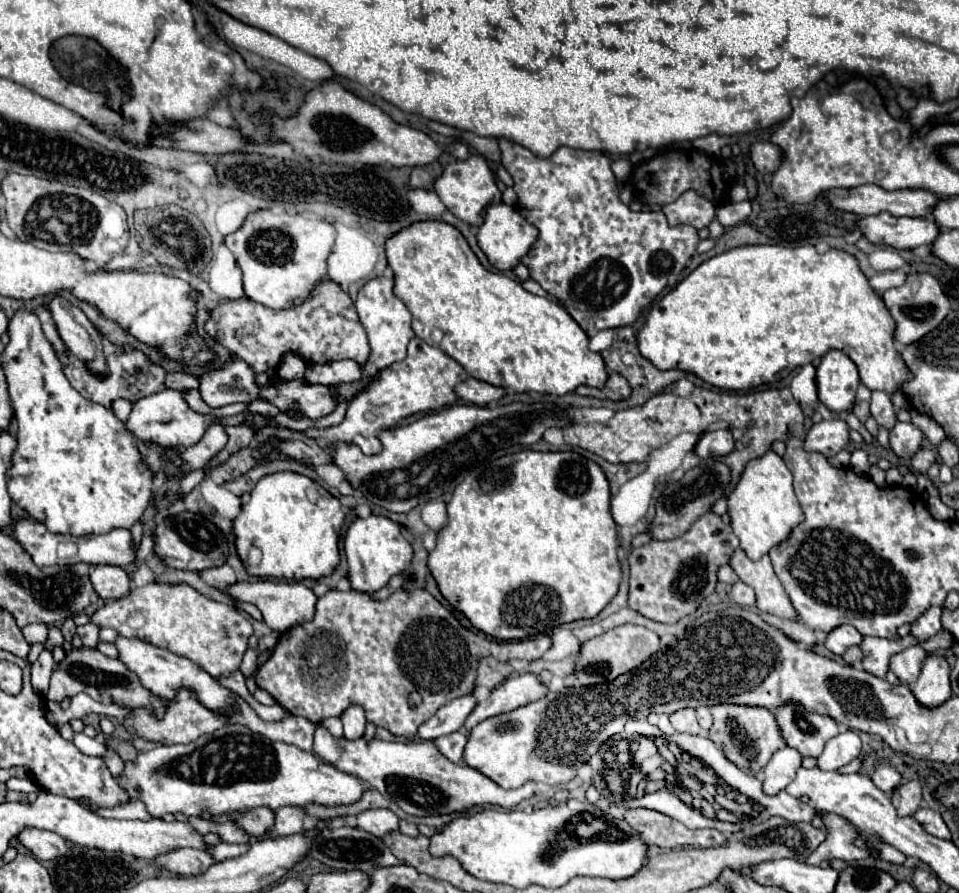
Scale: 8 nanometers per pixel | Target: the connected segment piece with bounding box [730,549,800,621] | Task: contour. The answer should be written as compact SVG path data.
M738 549L732 557L730 567L746 585L750 585L756 591L756 597L758 597L756 607L760 611L766 611L766 613L772 613L776 617L790 619L790 621L800 621L796 609L792 607L788 593L784 591L782 583L778 581L772 569L768 555L764 555L760 561L750 561L746 553Z

